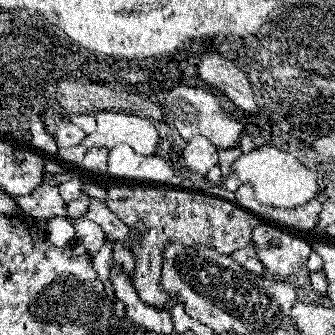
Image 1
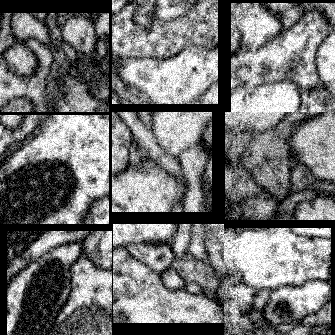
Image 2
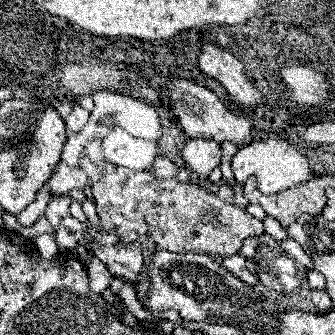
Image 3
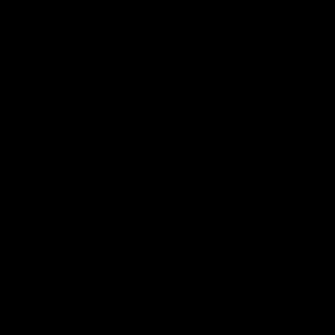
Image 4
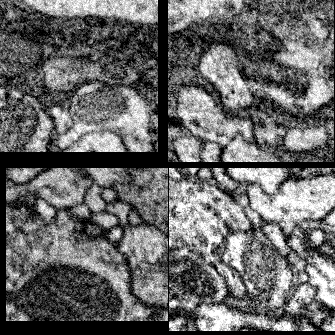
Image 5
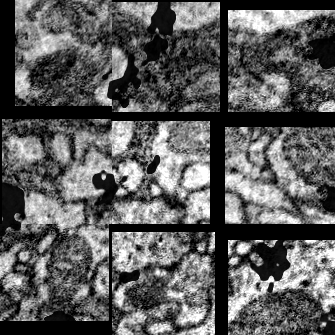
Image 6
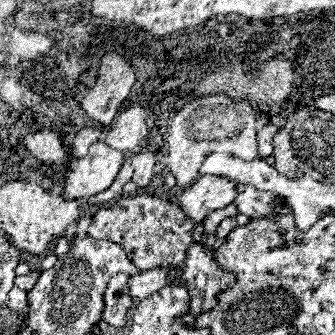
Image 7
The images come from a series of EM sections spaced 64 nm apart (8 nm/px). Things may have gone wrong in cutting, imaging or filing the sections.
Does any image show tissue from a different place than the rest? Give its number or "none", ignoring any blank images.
2

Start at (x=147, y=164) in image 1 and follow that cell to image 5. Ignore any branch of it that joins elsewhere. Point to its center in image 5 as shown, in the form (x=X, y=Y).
(x=106, y=144)

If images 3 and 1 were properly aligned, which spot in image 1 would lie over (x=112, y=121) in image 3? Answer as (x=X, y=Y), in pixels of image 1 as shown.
(x=115, y=142)

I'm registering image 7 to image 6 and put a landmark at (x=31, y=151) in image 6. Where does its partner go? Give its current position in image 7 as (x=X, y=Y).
(x=40, y=148)

